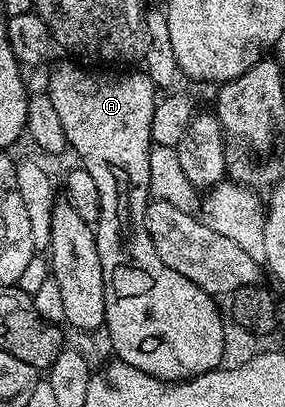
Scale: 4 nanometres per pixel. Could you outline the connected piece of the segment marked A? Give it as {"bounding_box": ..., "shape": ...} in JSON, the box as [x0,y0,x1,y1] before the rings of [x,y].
{"bounding_box":[45,63,227,380],"shape":[[[67,63],[71,64],[52,66],[45,94],[53,102],[57,118],[61,118],[61,130],[65,130],[68,145],[79,155],[78,163],[89,170],[97,184],[97,194],[101,194],[101,214],[93,227],[105,278],[105,333],[111,339],[111,348],[122,363],[137,366],[137,370],[145,370],[145,374],[158,380],[192,380],[194,376],[212,372],[224,363],[223,343],[227,340],[216,297],[161,262],[145,226],[146,207],[140,204],[139,208],[139,184],[149,185],[151,126],[157,103],[155,83],[143,70],[88,70],[78,63]]]}

